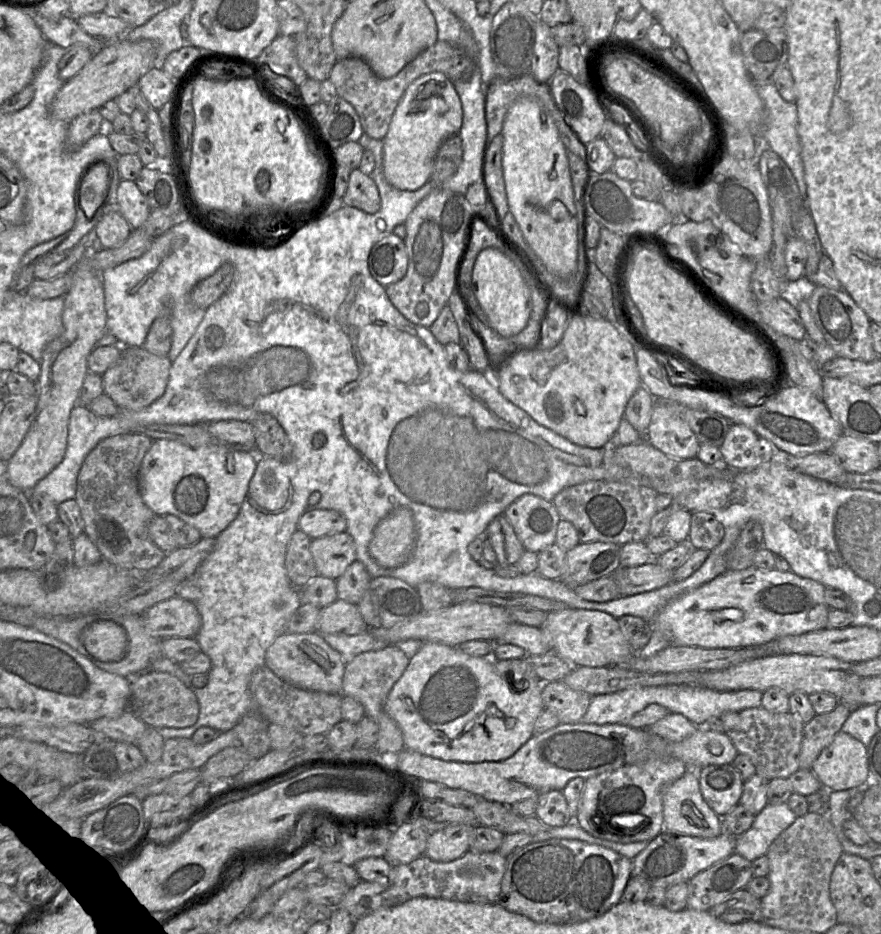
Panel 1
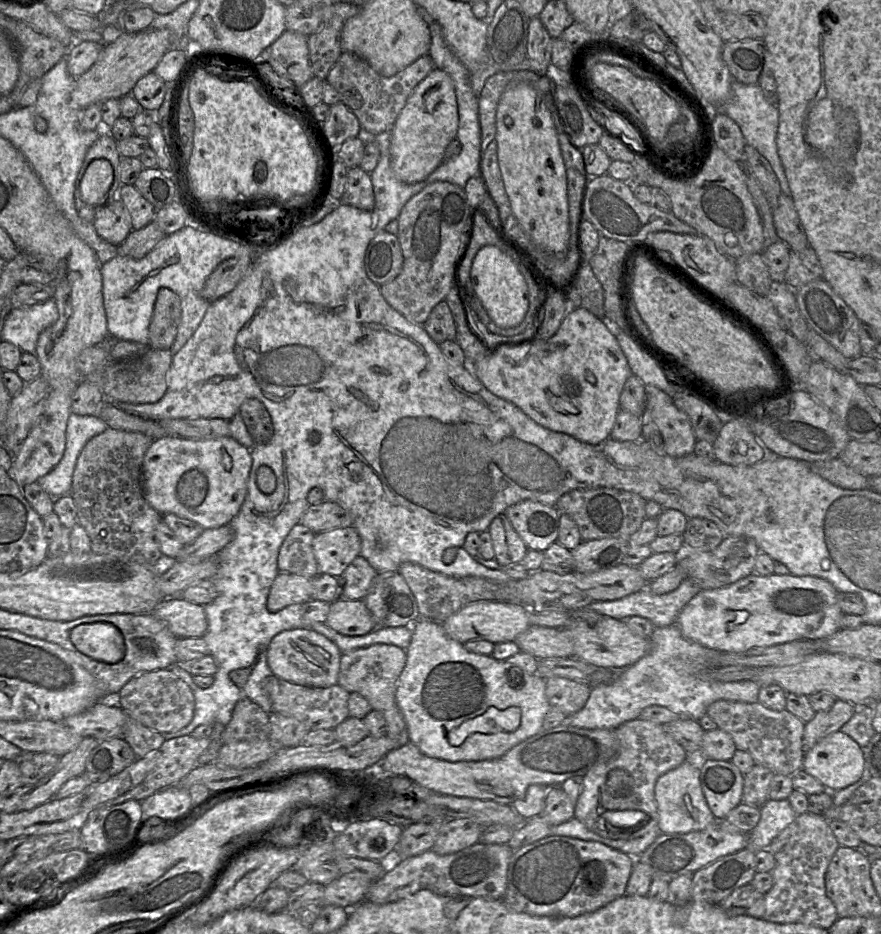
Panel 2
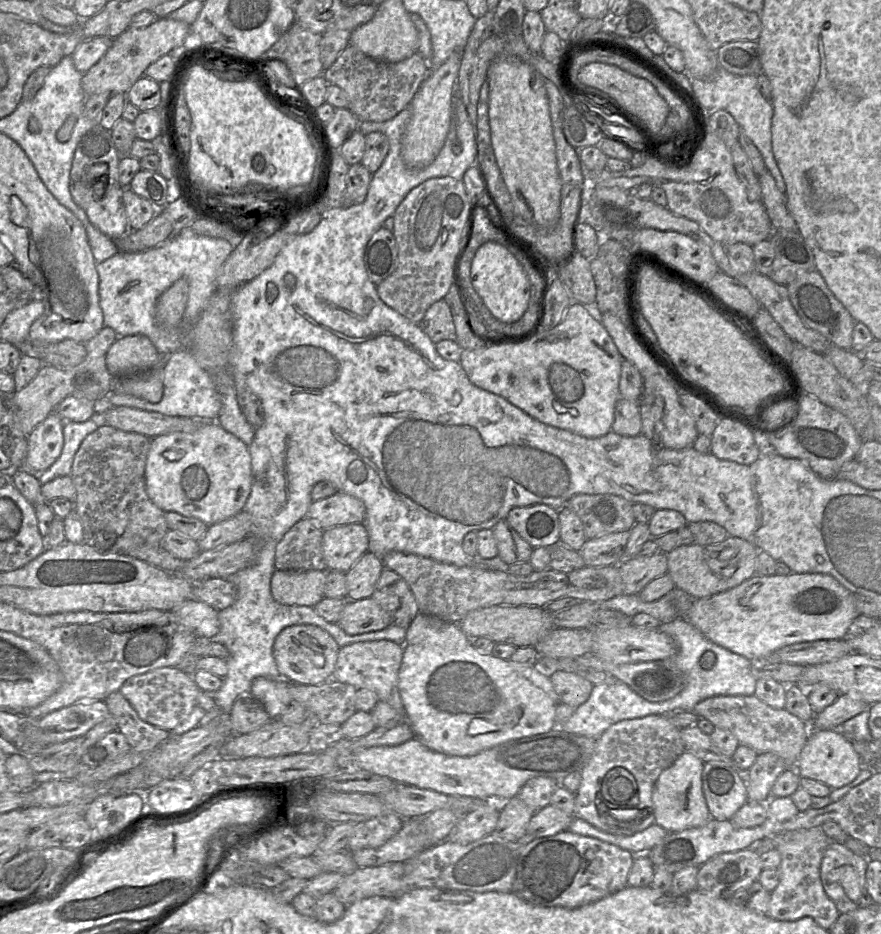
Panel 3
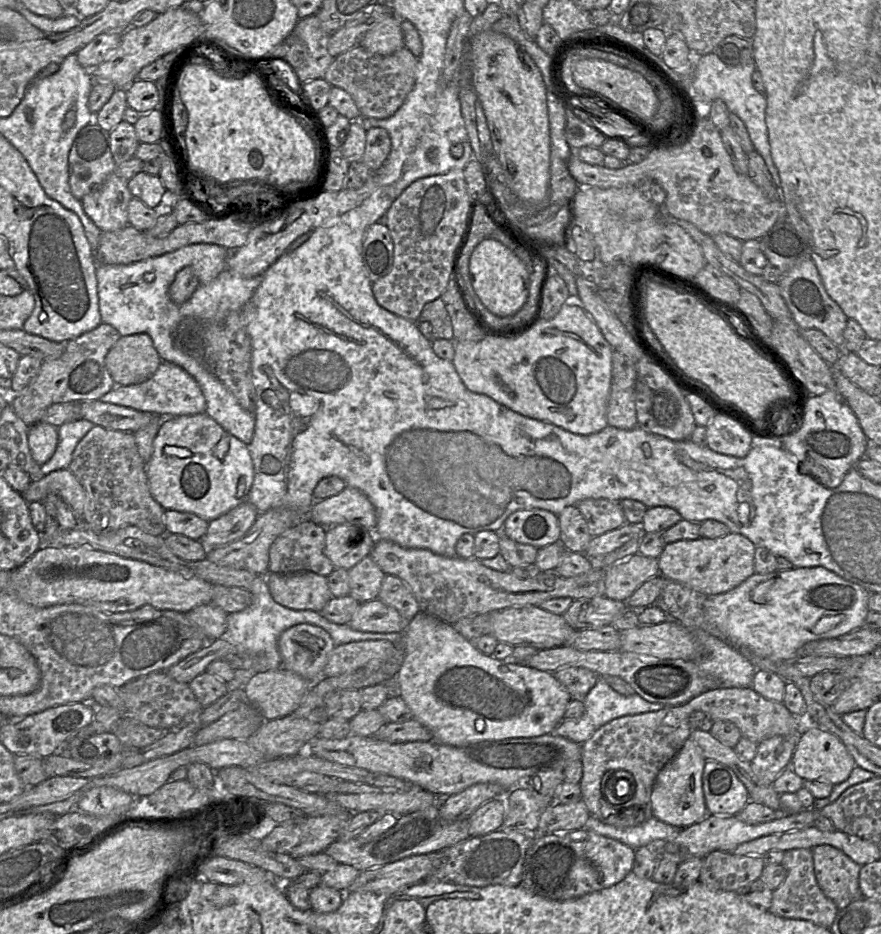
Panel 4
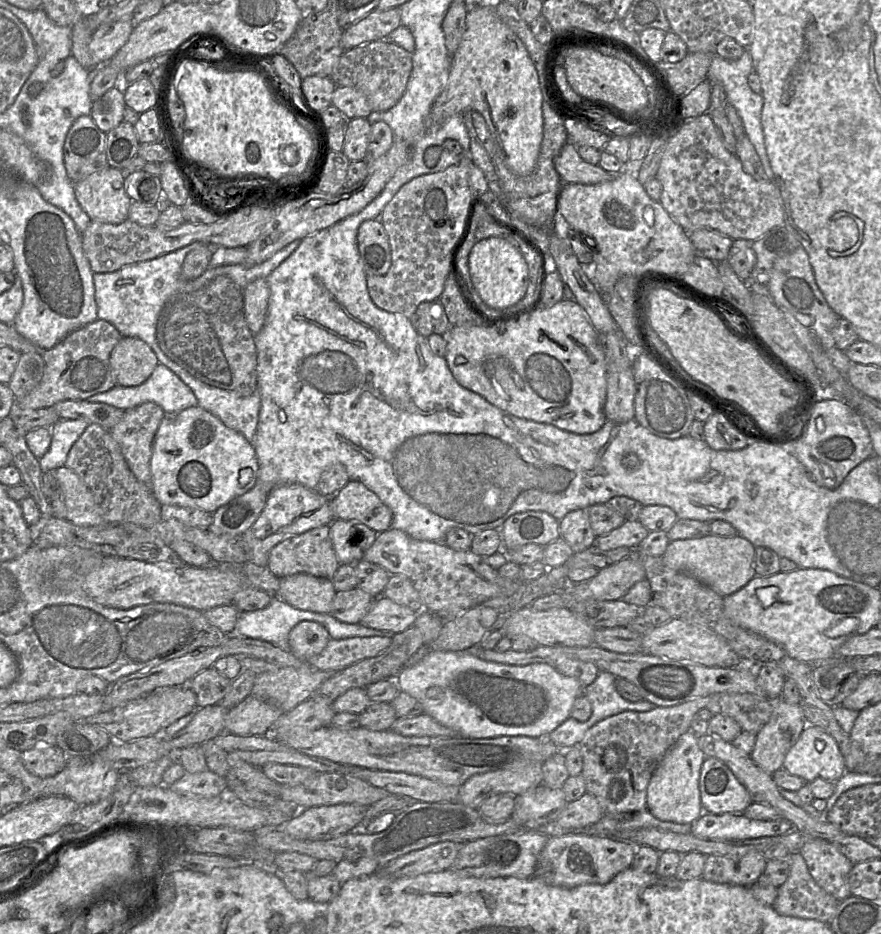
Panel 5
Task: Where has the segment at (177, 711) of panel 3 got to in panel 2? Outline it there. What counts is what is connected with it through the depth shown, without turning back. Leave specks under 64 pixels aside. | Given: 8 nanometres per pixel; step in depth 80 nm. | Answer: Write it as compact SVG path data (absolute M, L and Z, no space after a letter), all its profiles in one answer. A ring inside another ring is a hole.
M167 668L144 672L130 679L118 692L116 703L127 715L162 734L186 727L195 708L191 688Z

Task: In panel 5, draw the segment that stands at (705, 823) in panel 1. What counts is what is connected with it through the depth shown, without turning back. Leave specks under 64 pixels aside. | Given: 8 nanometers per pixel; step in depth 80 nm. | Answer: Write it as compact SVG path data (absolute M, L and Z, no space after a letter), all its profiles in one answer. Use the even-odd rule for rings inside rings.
M689 730L666 752L655 769L647 788L647 810L662 821L693 824L703 814L699 778L706 756L698 745L698 736Z

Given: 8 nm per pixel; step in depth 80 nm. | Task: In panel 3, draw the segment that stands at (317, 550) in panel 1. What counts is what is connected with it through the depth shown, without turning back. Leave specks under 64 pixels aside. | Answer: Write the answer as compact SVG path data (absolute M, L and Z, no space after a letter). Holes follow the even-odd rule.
M363 524L323 530L322 553L327 571L347 573L368 552L369 537Z

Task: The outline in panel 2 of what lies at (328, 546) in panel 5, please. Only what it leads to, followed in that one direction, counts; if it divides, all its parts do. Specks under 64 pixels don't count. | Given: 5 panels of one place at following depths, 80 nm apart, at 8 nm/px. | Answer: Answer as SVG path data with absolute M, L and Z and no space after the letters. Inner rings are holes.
M296 524L283 541L278 555L280 572L297 574L313 579L320 574L313 552L316 534L301 524Z

